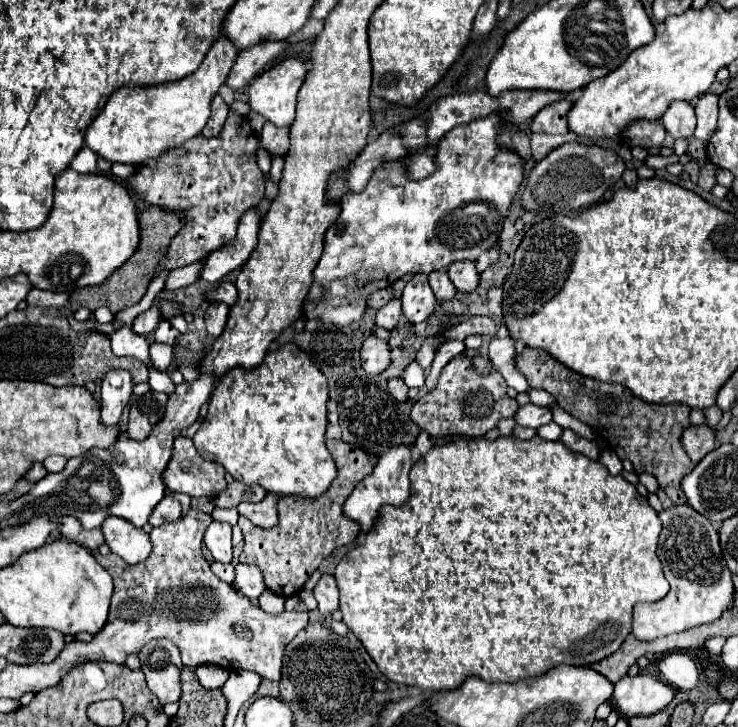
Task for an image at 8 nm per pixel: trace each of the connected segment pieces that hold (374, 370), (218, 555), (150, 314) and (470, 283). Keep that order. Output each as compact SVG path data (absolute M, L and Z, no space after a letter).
M368 336L360 350L362 368L368 374L380 374L390 366L390 346L378 336Z
M214 520L204 534L204 544L212 552L214 560L230 562L232 560L232 526Z
M150 308L150 310L146 310L146 312L142 312L142 314L138 314L138 316L134 318L132 330L134 330L136 334L146 336L146 334L154 332L158 320L160 320L160 310L158 310L158 308Z
M456 262L448 266L448 276L458 292L472 292L478 286L478 270L474 262Z

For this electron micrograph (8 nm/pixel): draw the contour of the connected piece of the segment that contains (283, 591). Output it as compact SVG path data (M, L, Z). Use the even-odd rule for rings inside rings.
M328 440L326 446L334 456L334 462L338 466L338 476L322 496L314 500L304 500L294 496L278 498L280 520L270 530L254 526L252 522L248 522L248 518L238 520L238 526L242 528L244 534L244 550L240 554L240 560L254 560L264 574L266 586L274 594L286 598L300 592L304 582L310 578L314 570L318 570L324 558L328 558L340 546L350 544L358 536L358 524L344 518L342 506L350 496L350 492L356 488L356 484L364 480L368 474L372 474L374 466L368 460L366 452L352 444L340 440Z

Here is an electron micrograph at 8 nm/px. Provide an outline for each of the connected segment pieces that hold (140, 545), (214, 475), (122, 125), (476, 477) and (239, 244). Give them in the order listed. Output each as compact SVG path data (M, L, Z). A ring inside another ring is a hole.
M110 516L102 524L102 532L110 550L128 564L140 564L152 552L148 534L142 528L136 528L132 522L126 522L124 518Z
M178 436L174 440L172 458L164 470L164 482L170 492L216 498L226 488L224 476L226 470L220 464L204 460L190 438Z
M218 38L206 52L198 70L184 80L152 84L152 86L122 86L110 96L100 116L88 126L84 144L100 158L122 164L142 164L148 158L160 158L172 148L180 148L186 140L202 132L210 116L210 100L224 84L232 64L236 60L236 48L230 40Z
M500 436L492 442L484 440L484 438L470 438L470 440L456 440L456 442L448 442L444 446L434 446L426 456L422 456L410 470L410 498L406 504L402 504L402 508L396 508L396 506L384 506L382 508L382 514L376 522L376 526L370 530L370 534L366 536L366 540L362 544L358 544L354 550L348 552L348 556L336 566L336 582L340 586L340 612L344 614L342 622L346 626L350 626L350 630L358 636L358 640L364 644L366 652L372 656L372 660L376 662L378 670L392 682L398 682L398 684L406 684L406 686L418 686L422 690L428 690L428 692L442 692L442 690L456 690L464 684L466 678L470 676L476 676L484 682L518 682L522 678L532 678L532 676L542 676L544 672L548 672L550 668L554 666L560 666L560 664L572 664L572 666L588 666L588 664L594 664L610 654L614 654L624 638L630 634L632 630L632 608L636 602L656 602L656 600L662 600L670 586L668 586L668 580L662 572L662 564L660 564L660 558L656 554L656 548L658 548L658 536L660 536L660 530L662 530L662 524L660 524L660 518L658 514L652 510L652 506L648 504L648 500L644 496L640 496L636 492L636 486L632 486L628 480L624 480L622 476L612 476L606 468L602 468L600 462L594 462L582 454L576 454L572 450L568 450L560 440L558 442L548 442L548 440L542 440L540 436L534 436L530 440L518 440L514 436Z
M256 208L248 210L242 216L236 240L220 248L220 252L212 252L212 256L204 260L204 268L200 270L200 280L216 284L218 280L222 280L232 270L240 268L250 258L258 240L258 228L260 228L258 220L260 220L260 214Z

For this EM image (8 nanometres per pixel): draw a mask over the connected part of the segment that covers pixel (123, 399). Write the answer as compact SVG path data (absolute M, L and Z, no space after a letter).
M110 370L102 378L102 420L104 424L118 424L124 406L132 396L132 374L128 370Z

